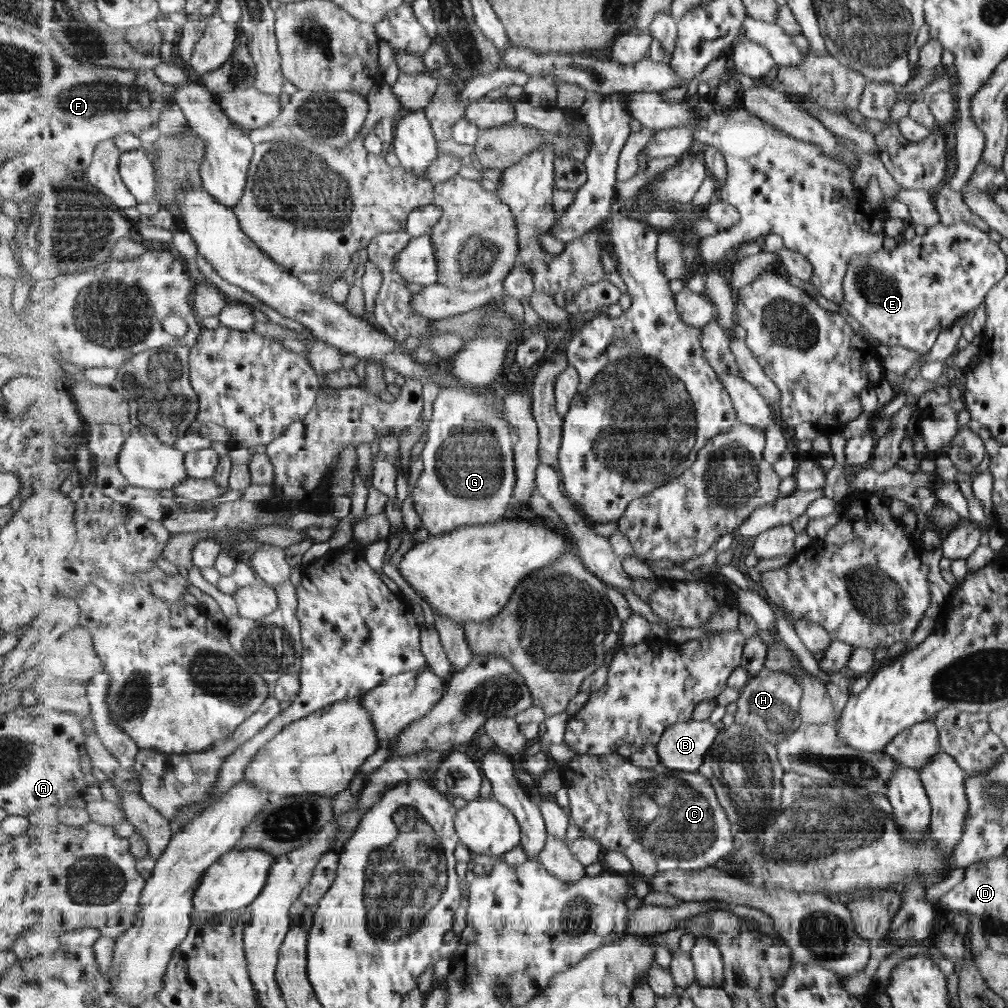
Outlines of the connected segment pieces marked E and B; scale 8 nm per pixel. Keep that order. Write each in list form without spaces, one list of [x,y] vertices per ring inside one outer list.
[[[964,223],[939,224],[931,226],[922,236],[915,235],[911,240],[904,240],[900,244],[896,244],[892,250],[881,250],[879,252],[873,252],[868,256],[855,256],[852,259],[852,263],[848,266],[848,273],[844,277],[845,302],[841,305],[872,337],[878,339],[881,345],[903,346],[903,348],[909,348],[909,350],[913,350],[913,352],[925,355],[929,352],[929,348],[933,346],[933,340],[937,338],[937,334],[943,332],[943,330],[947,330],[959,316],[963,316],[963,314],[970,316],[975,308],[977,308],[981,302],[984,302],[983,297],[987,294],[987,290],[996,282],[999,282],[1006,274],[1006,271],[1006,257],[999,247],[997,247],[997,243],[989,240],[987,233],[975,226]]]
[[[709,721],[675,724],[668,728],[657,746],[660,764],[681,772],[700,772],[720,734],[715,723]]]

